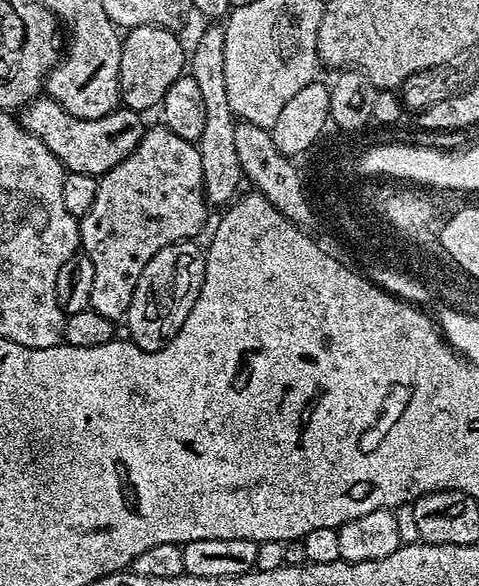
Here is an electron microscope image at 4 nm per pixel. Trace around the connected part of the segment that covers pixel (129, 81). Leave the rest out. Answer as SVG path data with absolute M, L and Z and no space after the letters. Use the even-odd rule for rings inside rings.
M138 26L131 29L123 37L122 66L120 67L120 98L125 108L133 108L135 112L147 113L147 108L163 105L166 90L174 86L178 77L186 72L186 48L180 45L177 33L171 28L159 28L158 26Z

